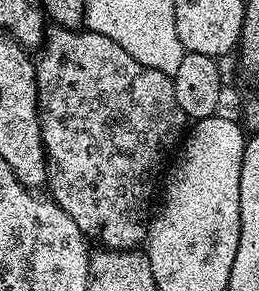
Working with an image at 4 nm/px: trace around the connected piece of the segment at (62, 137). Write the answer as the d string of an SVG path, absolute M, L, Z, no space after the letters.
M48 28L37 53L39 57L34 58L37 107L47 156L46 188L51 189L50 200L77 223L84 237L99 241L95 243L102 248L139 249L147 239L148 221L165 166L189 125L189 118L177 103L172 74L137 63L125 47L117 47L105 35L79 29Z

